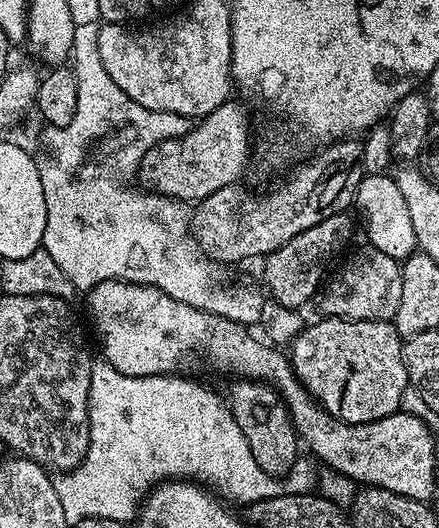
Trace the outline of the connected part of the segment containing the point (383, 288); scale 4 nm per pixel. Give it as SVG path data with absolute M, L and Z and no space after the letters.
M365 247L353 254L347 266L333 277L326 282L318 298L320 314L338 315L349 321L385 321L394 318L397 307L401 307L403 271L400 262L385 255L385 251Z

